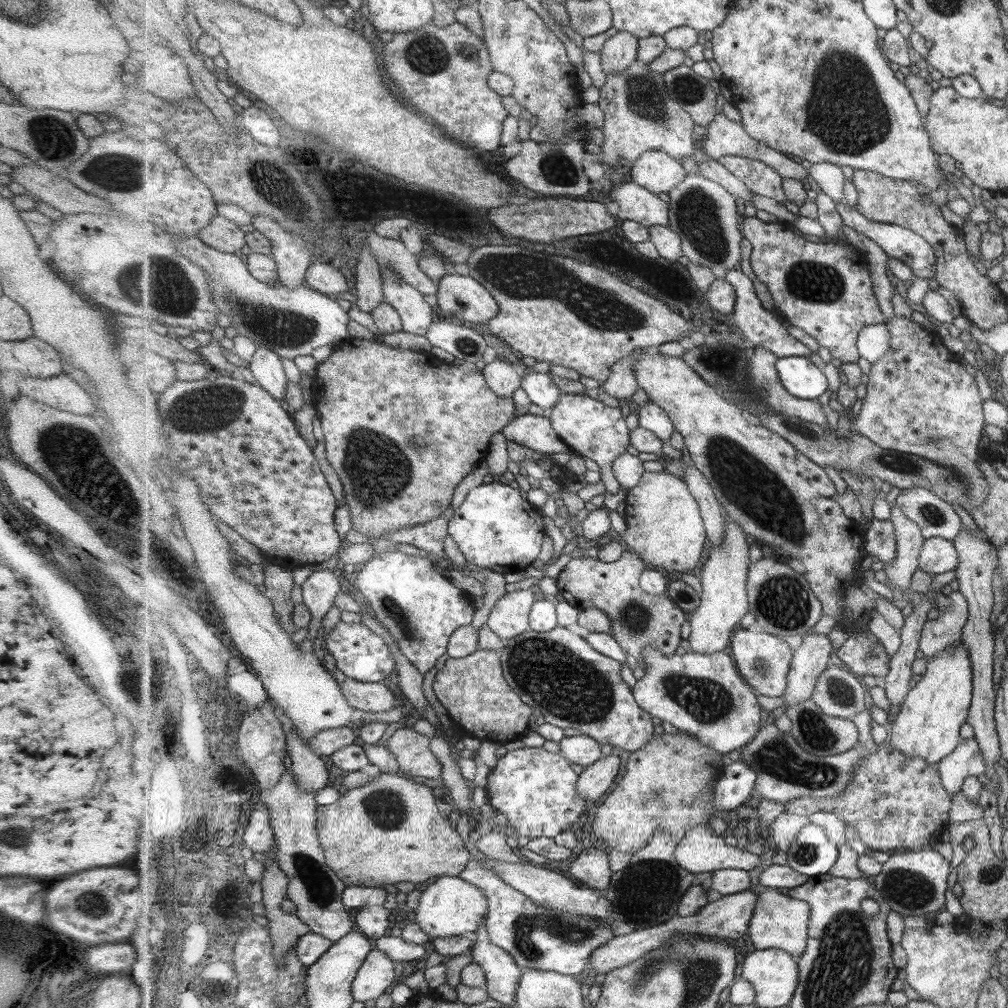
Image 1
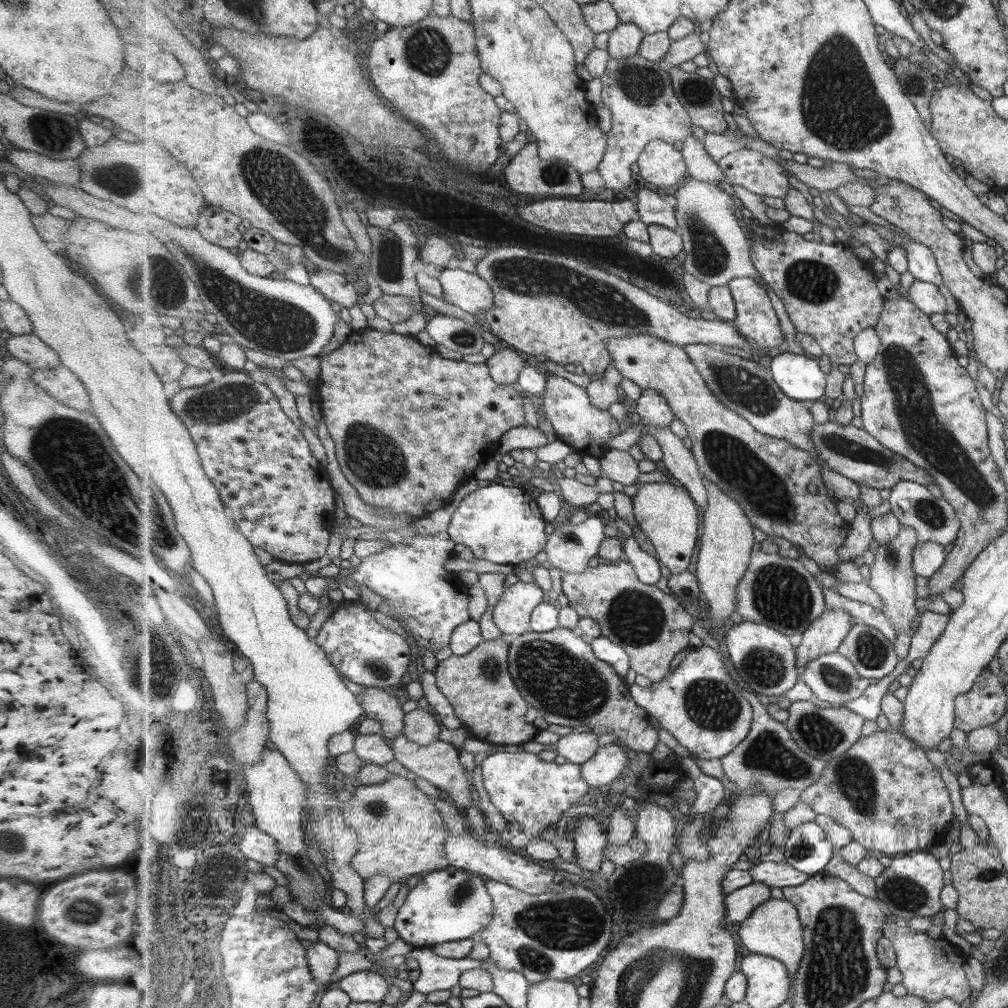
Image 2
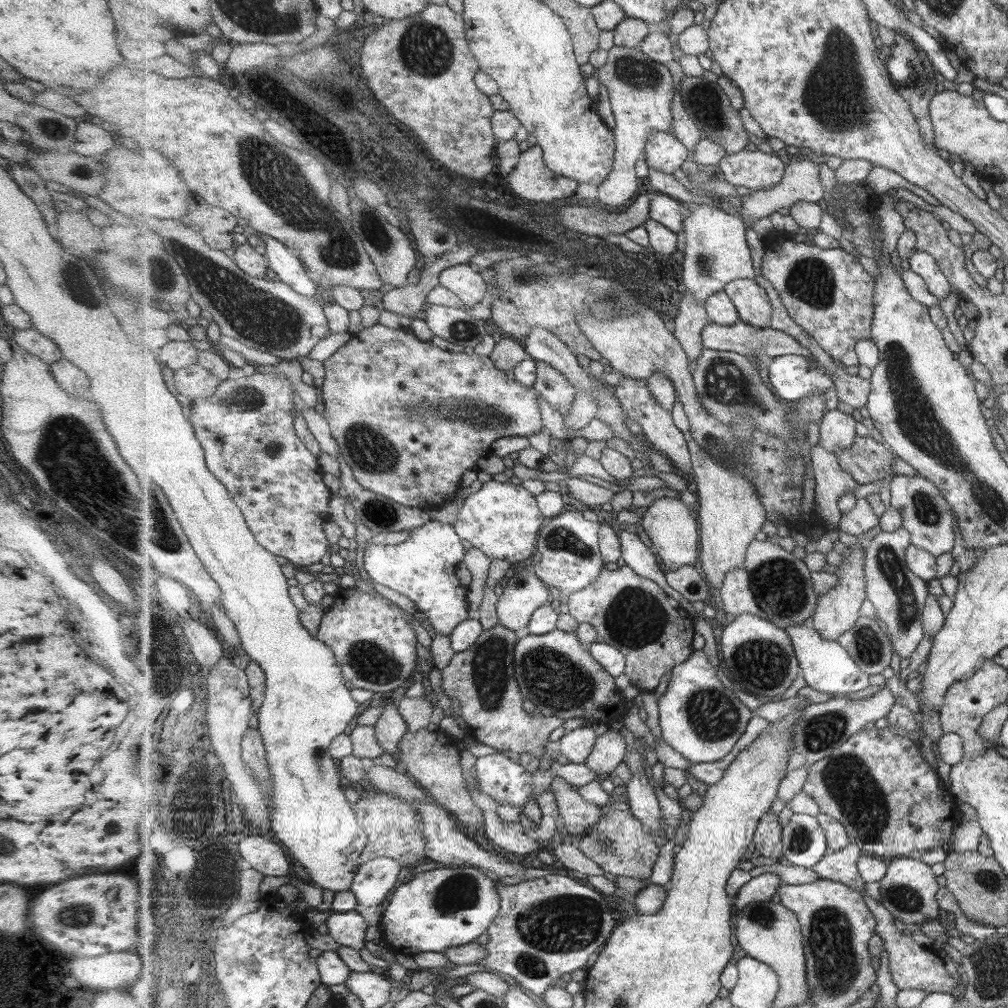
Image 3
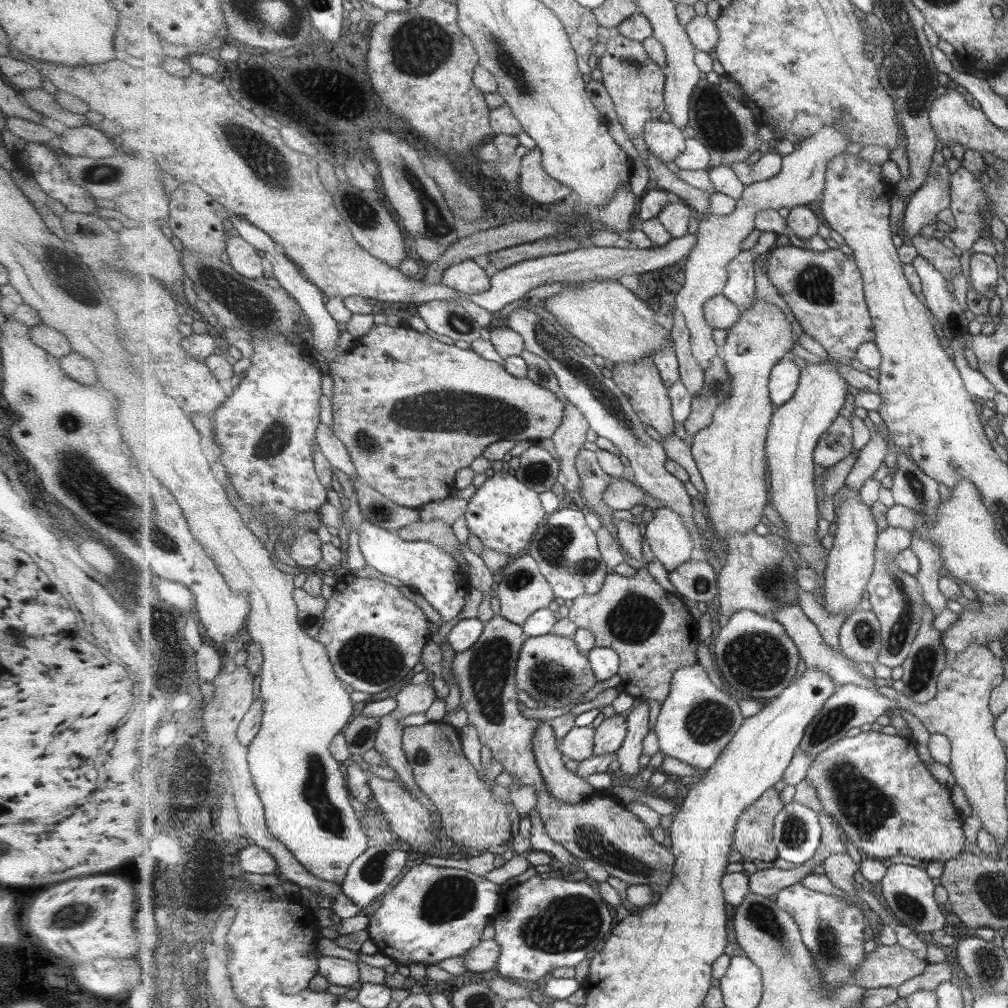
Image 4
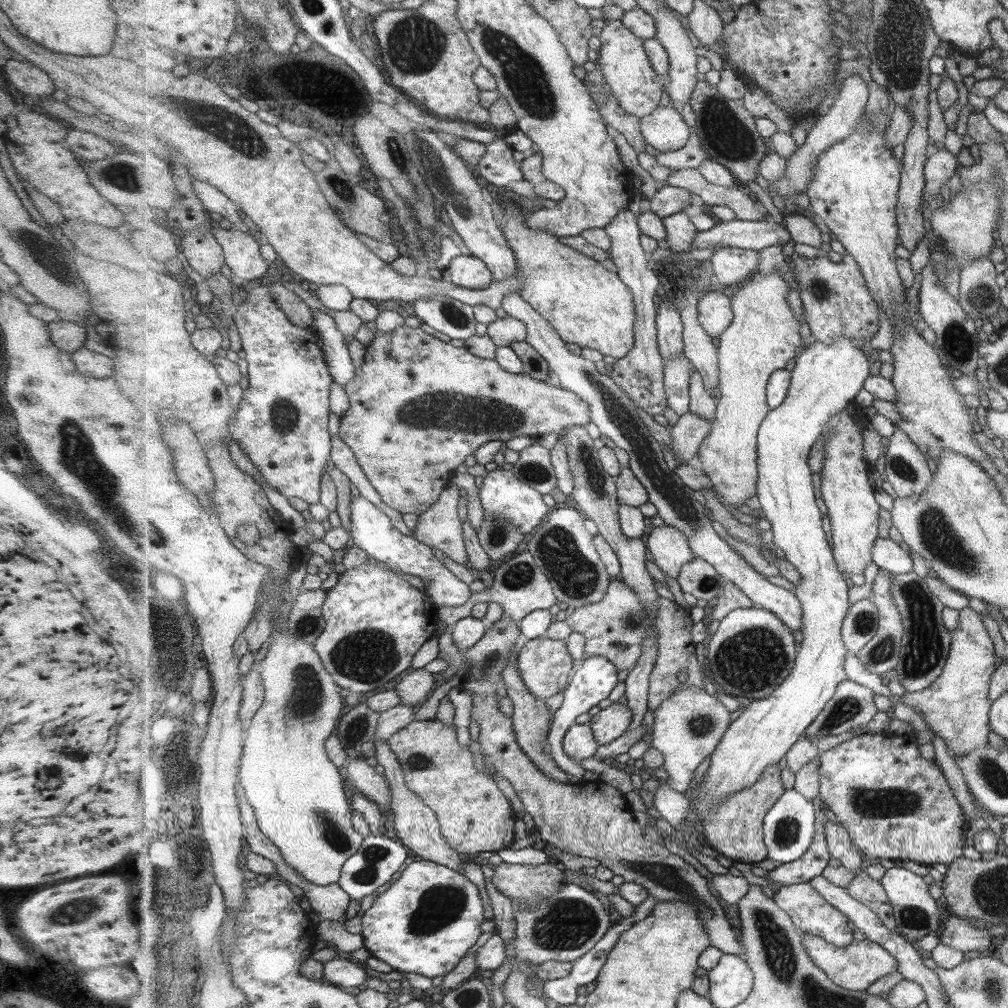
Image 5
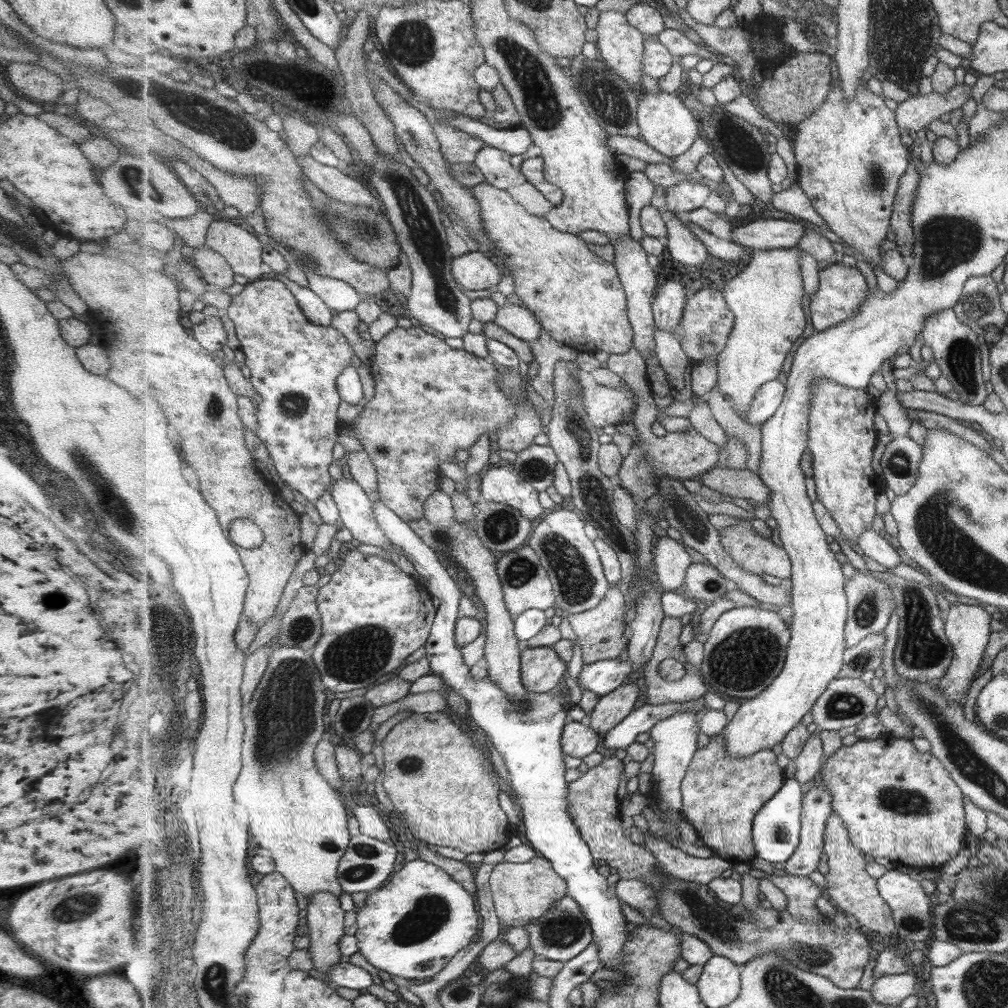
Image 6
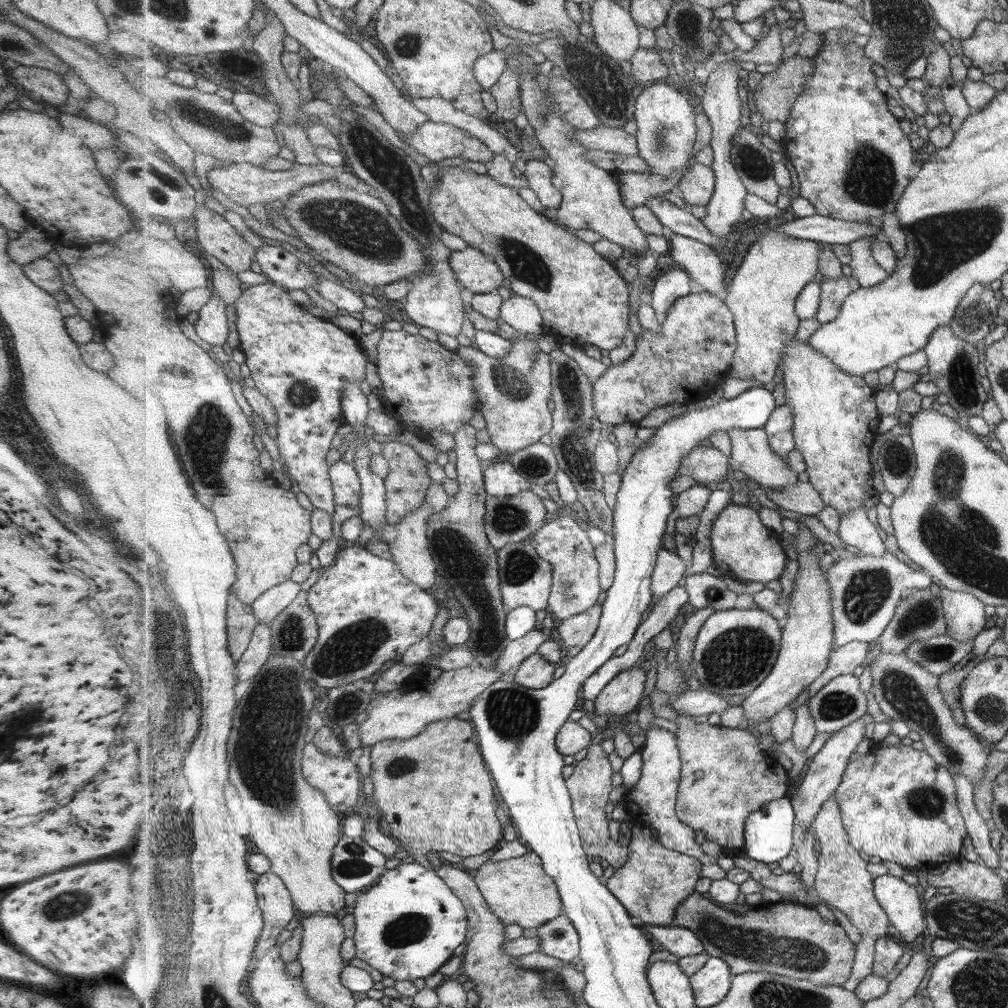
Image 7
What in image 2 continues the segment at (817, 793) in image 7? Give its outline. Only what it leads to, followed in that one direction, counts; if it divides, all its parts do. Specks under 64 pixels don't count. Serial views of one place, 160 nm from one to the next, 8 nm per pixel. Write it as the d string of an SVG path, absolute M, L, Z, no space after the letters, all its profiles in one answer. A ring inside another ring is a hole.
M759 882L735 890L726 896L724 902L726 906L724 924L741 924L758 906L771 898L771 887Z

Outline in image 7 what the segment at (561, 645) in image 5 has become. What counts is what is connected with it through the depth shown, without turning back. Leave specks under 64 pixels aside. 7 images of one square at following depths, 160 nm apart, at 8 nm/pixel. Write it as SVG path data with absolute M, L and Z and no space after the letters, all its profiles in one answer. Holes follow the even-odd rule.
M537 652L522 662L515 681L526 688L543 689L556 681L555 667L555 663Z

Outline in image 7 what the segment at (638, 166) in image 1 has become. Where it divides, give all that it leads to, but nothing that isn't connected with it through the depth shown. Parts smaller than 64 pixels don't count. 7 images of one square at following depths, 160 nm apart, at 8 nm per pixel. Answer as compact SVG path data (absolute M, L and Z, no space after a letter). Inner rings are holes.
M671 82L668 83L655 83L647 88L640 89L640 93L638 95L638 101L636 104L636 123L638 124L638 130L636 137L638 138L638 149L640 150L640 154L646 161L647 164L652 166L652 169L658 175L663 175L664 177L670 177L672 174L677 173L678 175L683 176L687 170L684 170L686 164L691 160L692 152L694 150L694 146L697 144L697 134L698 127L696 126L696 117L698 116L698 108L694 106L694 104L688 99L686 95L684 95L680 90L677 90L675 86L671 85Z

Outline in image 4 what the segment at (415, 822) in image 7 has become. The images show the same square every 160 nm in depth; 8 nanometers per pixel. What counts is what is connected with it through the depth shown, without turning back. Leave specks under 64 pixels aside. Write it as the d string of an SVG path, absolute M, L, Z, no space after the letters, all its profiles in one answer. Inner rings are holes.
M437 721L405 728L403 744L416 784L428 795L442 816L443 832L454 848L464 854L486 850L493 844L507 844L512 834L508 802L497 800L487 782L477 776L477 770L463 754L459 730Z

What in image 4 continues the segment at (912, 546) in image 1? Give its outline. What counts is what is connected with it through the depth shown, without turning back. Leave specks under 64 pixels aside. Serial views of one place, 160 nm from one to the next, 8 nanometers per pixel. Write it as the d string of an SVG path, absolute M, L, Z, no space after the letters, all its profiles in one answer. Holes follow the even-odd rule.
M889 527L879 534L876 548L876 565L868 584L869 601L874 614L882 624L882 649L878 662L890 668L902 666L912 651L913 643L921 630L925 609L924 588L919 579L902 569L896 558L909 549L913 542L912 532L903 528Z

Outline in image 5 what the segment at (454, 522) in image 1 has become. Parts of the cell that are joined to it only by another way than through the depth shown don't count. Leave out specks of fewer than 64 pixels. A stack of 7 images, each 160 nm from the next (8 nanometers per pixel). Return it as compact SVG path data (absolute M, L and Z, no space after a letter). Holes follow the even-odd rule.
M497 468L484 478L481 487L481 503L485 508L486 517L488 516L504 516L512 520L513 524L517 524L517 528L523 535L530 537L551 513L549 506L544 502L544 495L537 491L535 487L528 486L527 483L521 482L515 476L513 470L504 470Z

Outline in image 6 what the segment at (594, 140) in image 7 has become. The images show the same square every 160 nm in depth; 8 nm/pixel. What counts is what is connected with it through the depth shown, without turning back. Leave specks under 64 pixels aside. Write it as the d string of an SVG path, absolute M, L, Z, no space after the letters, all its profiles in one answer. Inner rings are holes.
M621 135L609 136L610 149L615 152L615 155L631 155L632 157L640 158L650 164L663 163L674 164L676 157L665 156L658 150L655 150L649 144L646 144L641 138L635 139Z

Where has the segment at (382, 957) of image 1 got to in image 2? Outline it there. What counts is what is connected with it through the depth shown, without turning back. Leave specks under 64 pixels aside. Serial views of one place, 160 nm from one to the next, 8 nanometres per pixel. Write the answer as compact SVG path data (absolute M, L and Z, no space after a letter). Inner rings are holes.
M376 970L357 972L338 984L355 1002L383 1002L389 992L389 986L390 982Z

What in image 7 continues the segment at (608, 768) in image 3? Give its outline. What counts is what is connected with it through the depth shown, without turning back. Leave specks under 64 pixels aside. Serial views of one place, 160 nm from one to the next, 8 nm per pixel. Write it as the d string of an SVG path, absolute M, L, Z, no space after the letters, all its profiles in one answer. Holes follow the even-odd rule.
M645 663L618 674L595 700L595 712L601 716L623 716L636 710L645 694L647 669Z

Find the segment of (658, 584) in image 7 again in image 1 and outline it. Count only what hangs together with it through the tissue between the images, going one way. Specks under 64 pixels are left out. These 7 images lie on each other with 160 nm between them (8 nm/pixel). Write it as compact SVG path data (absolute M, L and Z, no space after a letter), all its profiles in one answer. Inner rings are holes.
M646 472L639 486L628 490L625 502L627 504L626 531L621 535L622 542L610 542L600 548L598 552L599 559L608 563L617 562L626 552L625 545L629 545L637 555L655 569L663 568L668 572L689 573L699 566L699 562L705 554L708 532L701 515L700 504L697 503L689 490L689 485L684 480L669 474L669 472Z

